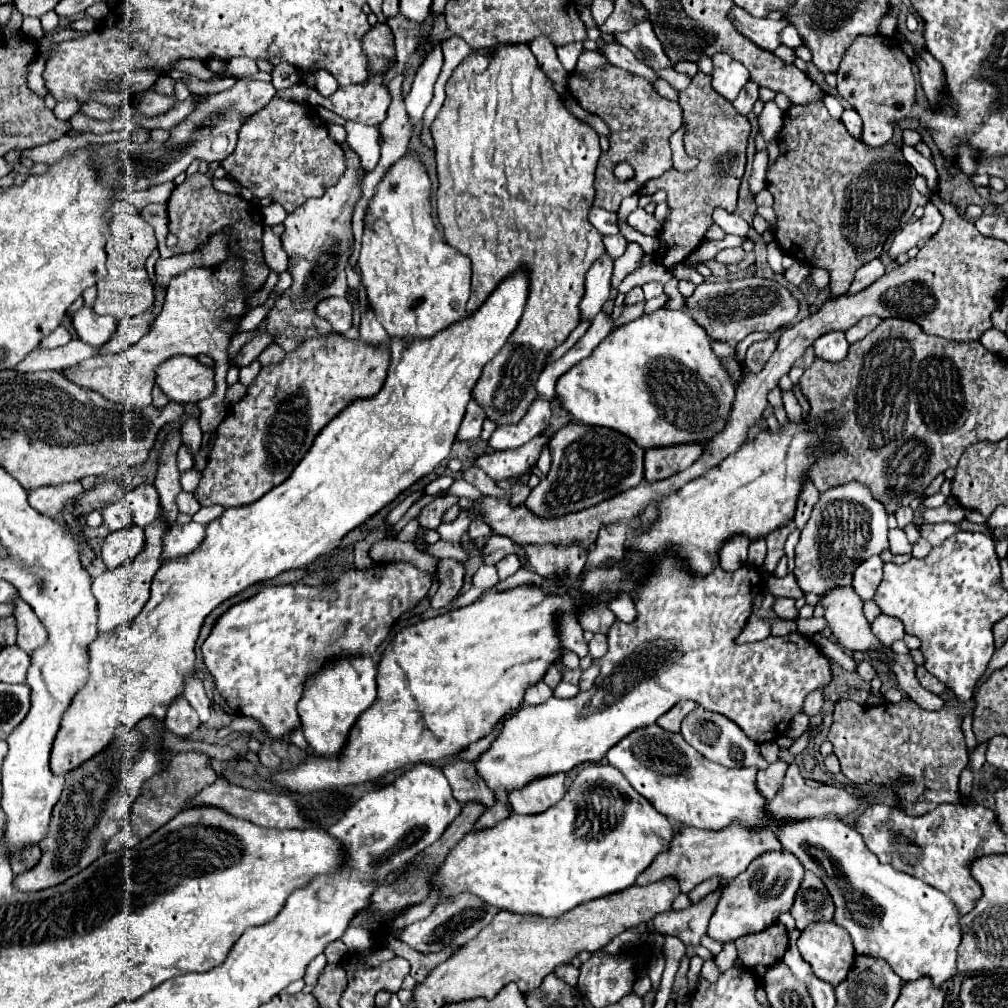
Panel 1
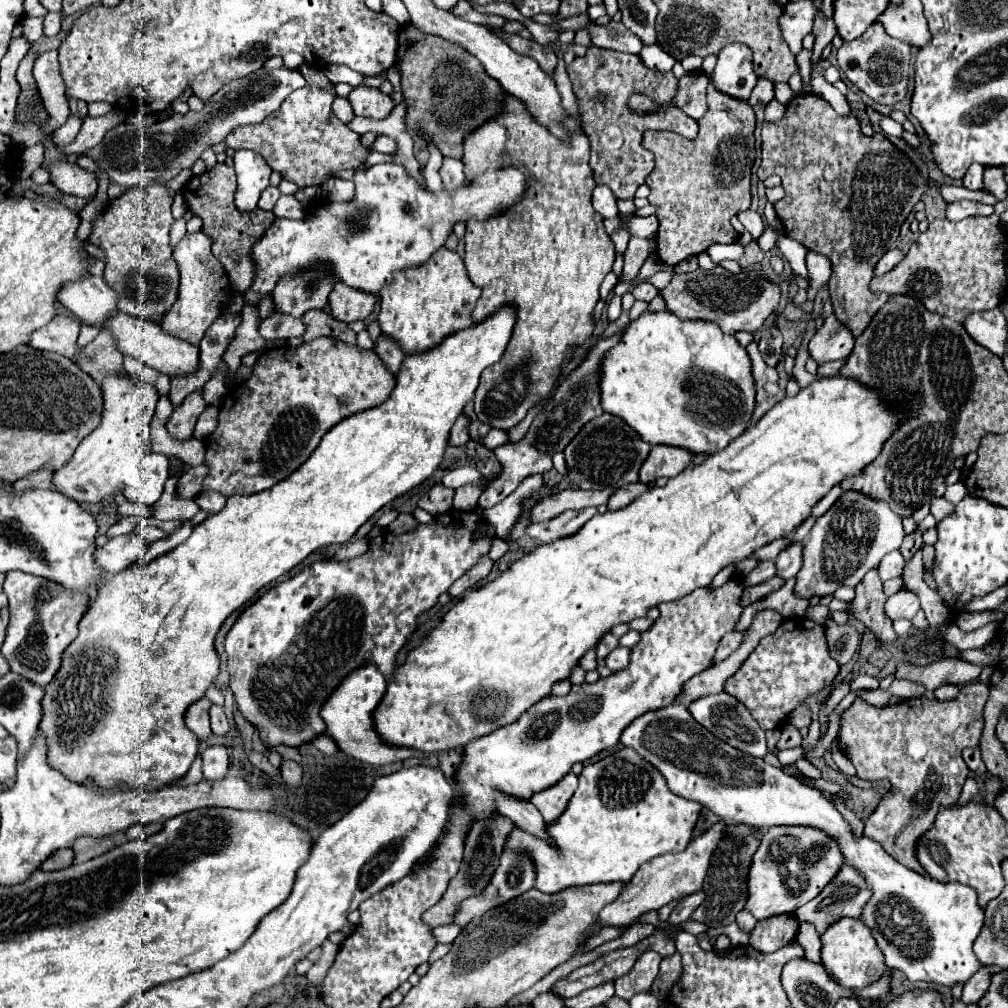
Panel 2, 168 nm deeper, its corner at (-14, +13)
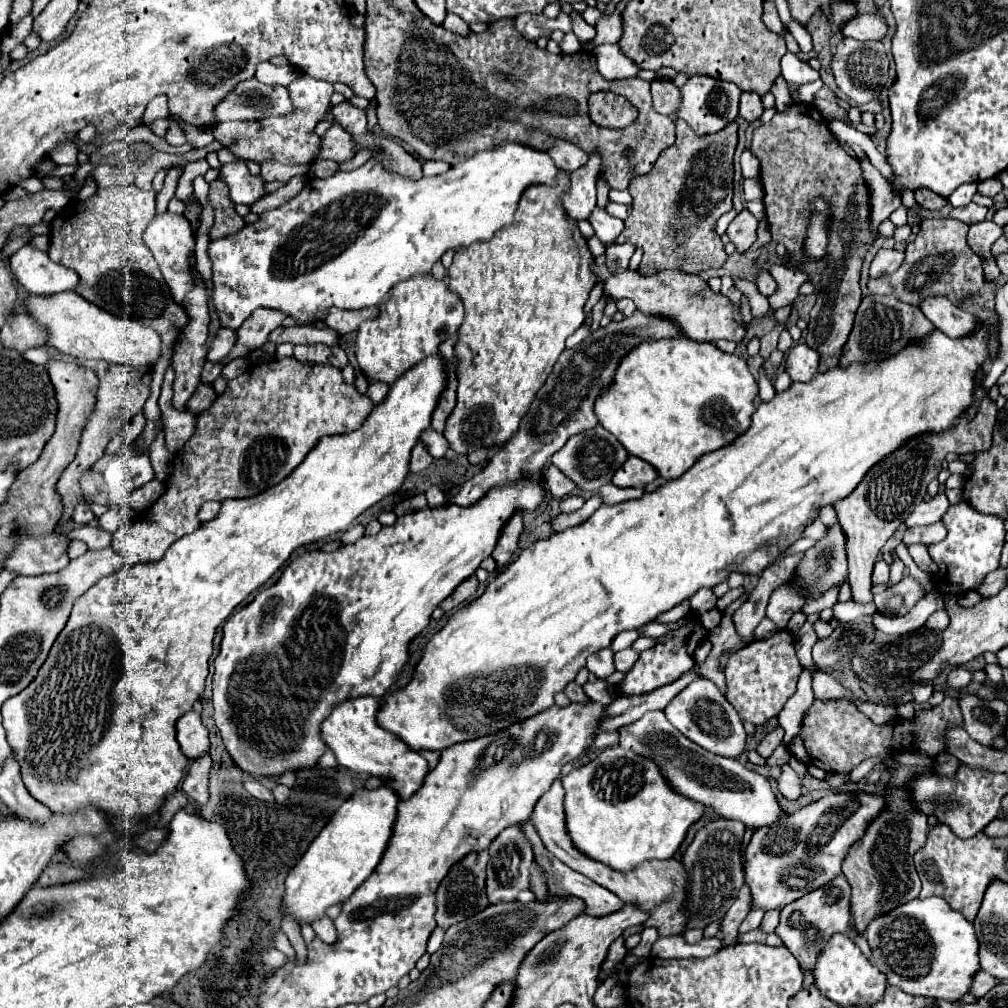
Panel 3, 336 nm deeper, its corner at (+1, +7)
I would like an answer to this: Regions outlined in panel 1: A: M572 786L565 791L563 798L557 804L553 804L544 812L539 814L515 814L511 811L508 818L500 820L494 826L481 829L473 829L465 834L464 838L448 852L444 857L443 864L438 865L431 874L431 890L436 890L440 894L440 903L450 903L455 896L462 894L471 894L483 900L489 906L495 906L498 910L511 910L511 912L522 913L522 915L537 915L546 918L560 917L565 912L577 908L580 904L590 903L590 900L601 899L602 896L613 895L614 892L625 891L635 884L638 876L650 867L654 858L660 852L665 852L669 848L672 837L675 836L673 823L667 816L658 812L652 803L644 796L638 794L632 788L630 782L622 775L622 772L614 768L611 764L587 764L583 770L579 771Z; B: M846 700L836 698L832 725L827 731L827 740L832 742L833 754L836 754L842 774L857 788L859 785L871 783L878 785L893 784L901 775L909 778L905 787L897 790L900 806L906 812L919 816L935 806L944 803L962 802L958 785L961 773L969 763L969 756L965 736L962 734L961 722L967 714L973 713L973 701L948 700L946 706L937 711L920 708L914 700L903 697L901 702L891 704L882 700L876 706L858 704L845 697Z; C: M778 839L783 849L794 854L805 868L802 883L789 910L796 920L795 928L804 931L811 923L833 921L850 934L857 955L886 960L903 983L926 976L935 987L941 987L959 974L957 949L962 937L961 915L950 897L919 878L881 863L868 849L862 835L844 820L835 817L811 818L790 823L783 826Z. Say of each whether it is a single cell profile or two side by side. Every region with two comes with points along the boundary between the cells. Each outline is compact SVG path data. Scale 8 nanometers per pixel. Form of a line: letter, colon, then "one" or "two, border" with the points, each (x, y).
A: one
B: one
C: two, border (805, 871), (811, 871), (825, 886), (834, 906), (833, 920)

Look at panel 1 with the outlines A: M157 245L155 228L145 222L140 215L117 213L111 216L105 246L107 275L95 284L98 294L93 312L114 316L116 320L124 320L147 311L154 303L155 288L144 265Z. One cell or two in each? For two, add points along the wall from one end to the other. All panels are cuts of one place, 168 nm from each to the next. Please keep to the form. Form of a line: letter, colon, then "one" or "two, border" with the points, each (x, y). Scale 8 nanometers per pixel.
A: one

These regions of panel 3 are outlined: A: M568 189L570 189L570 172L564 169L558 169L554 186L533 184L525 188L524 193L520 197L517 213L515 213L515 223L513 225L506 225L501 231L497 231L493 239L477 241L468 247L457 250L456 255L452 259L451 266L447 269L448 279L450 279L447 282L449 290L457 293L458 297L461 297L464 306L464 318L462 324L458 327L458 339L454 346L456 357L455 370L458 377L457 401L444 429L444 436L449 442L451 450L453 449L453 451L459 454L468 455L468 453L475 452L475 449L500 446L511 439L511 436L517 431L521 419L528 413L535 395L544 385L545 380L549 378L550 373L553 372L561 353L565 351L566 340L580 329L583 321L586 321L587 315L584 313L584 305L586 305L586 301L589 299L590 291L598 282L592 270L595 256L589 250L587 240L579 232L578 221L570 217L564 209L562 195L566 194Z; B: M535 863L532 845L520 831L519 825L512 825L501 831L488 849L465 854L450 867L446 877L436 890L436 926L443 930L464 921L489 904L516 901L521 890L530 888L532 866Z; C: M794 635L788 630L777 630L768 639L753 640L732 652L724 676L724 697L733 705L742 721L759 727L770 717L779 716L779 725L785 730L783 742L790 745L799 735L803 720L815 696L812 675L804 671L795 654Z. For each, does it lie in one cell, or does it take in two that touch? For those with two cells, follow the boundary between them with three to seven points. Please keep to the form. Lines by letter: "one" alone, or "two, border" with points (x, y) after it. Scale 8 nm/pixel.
A: one
B: two, border (488, 849), (489, 858), (485, 866), (484, 893), (490, 903)
C: two, border (803, 670), (796, 682), (795, 692), (784, 703), (778, 713), (779, 715)

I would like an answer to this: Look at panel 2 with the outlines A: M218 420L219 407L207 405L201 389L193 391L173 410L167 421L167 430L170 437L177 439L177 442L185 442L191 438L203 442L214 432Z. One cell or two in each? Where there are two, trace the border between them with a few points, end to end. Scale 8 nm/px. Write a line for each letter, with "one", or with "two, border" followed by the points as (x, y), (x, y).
A: two, border (207, 405), (198, 415), (192, 433), (193, 437)

